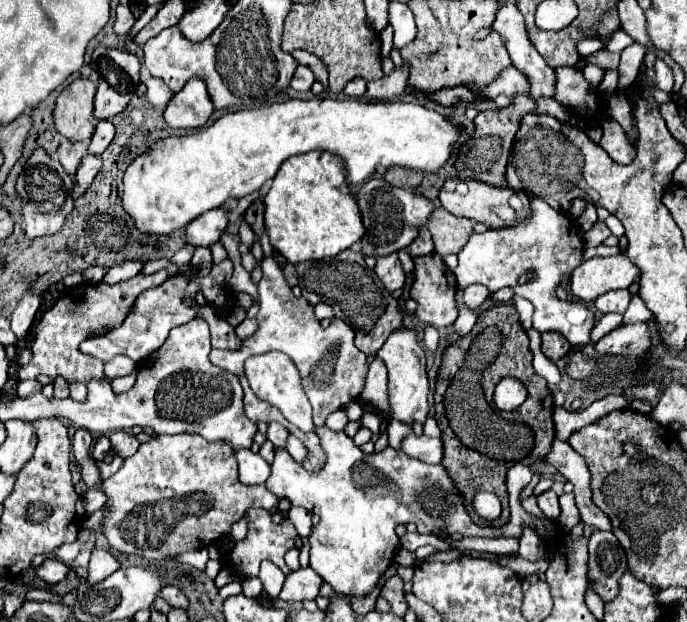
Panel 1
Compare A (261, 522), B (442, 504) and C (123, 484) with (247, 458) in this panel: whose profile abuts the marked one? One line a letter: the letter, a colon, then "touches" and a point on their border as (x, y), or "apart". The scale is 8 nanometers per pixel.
A: apart
B: touches (269, 474)
C: touches (238, 476)

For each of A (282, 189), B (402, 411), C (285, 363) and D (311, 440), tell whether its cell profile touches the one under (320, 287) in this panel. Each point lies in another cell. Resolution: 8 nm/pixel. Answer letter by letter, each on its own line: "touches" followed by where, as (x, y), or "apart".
A: touches (322, 258)
B: touches (388, 336)
C: apart
D: touches (353, 334)

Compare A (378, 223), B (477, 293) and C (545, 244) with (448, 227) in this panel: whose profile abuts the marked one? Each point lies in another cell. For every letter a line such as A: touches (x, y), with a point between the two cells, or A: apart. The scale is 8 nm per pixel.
A: touches (428, 218)
B: apart
C: touches (465, 243)

